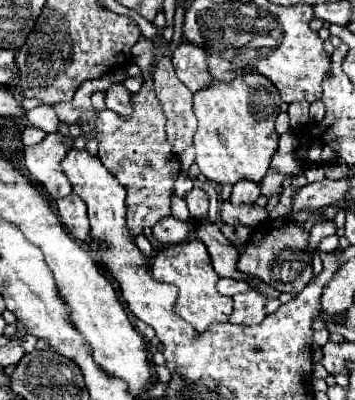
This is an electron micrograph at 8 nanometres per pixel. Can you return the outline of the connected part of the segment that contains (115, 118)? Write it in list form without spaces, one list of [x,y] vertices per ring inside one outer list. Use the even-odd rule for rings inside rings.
[[[144,35],[136,41],[132,47],[132,59],[134,63],[142,69],[142,89],[132,95],[132,115],[120,117],[118,113],[112,113],[110,109],[104,109],[100,113],[94,113],[90,105],[90,95],[98,91],[100,87],[96,85],[98,81],[84,81],[80,89],[76,91],[74,99],[70,103],[56,103],[56,115],[60,121],[66,123],[78,123],[82,121],[84,133],[96,131],[96,139],[100,141],[98,155],[104,165],[122,165],[122,169],[108,169],[116,175],[122,187],[126,187],[126,225],[130,229],[130,237],[134,239],[140,235],[146,227],[156,225],[162,217],[170,215],[170,197],[174,193],[174,181],[180,175],[180,161],[172,153],[166,133],[164,133],[164,113],[160,109],[160,101],[156,99],[154,85],[152,85],[152,69],[154,69],[154,59],[156,59],[156,47],[152,39],[146,39]],[[124,167],[134,167],[134,169],[124,169]]]

